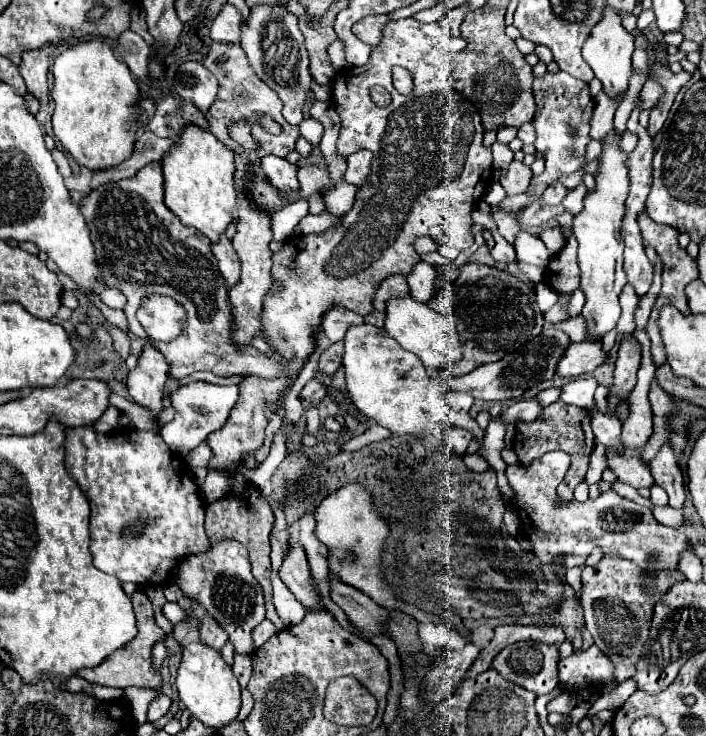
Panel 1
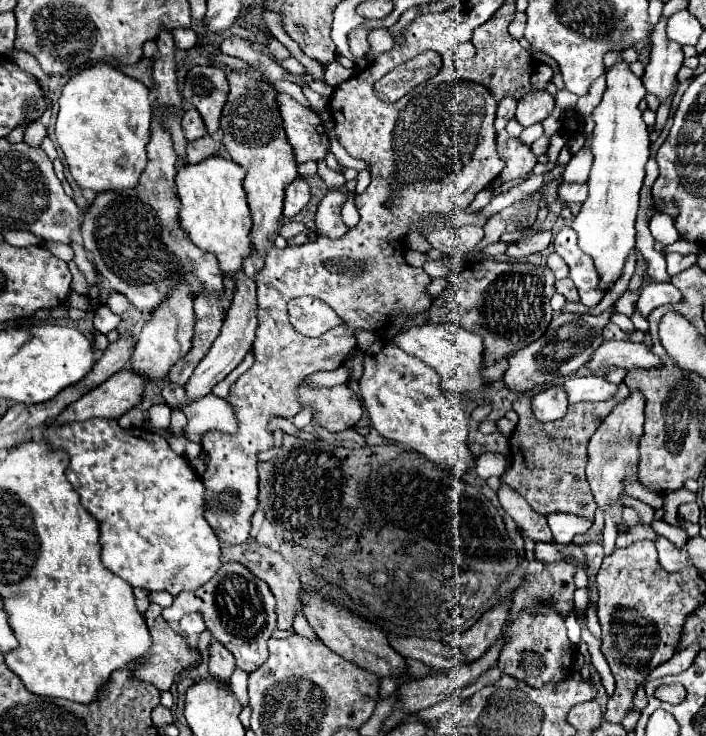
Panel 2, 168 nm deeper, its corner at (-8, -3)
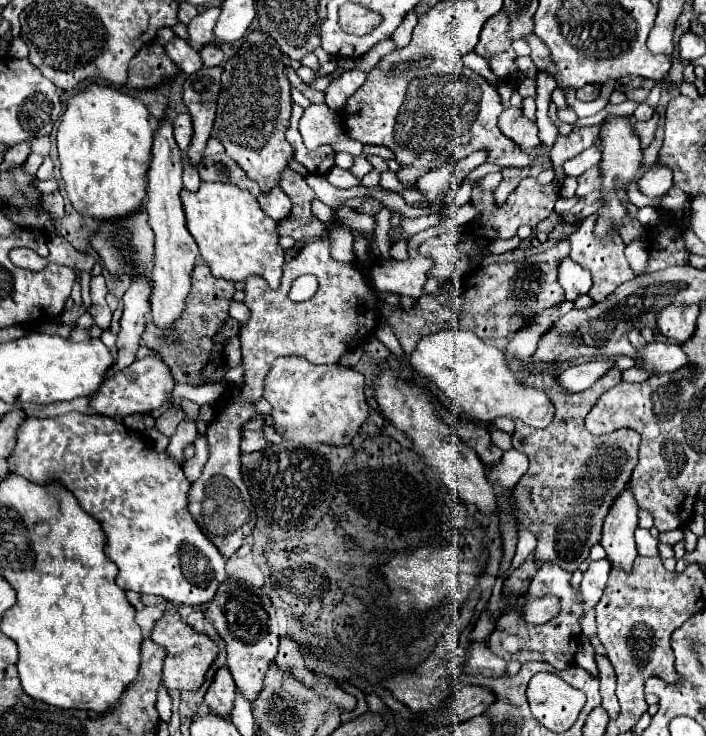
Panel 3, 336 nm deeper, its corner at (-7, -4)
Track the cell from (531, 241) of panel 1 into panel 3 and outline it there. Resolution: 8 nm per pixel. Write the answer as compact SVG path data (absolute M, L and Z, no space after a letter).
M571 258L561 260L557 278L559 278L561 288L565 290L567 300L575 300L577 296L587 294L587 290L591 288L591 274L587 274L587 270L583 270L575 262L571 262Z

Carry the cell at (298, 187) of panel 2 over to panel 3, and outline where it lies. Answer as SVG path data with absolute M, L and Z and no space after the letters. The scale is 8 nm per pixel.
M281 188L271 190L271 194L267 194L267 196L261 194L257 198L257 202L259 202L261 210L267 216L271 216L273 220L277 220L277 222L279 220L285 220L289 216L289 212L291 212L291 198Z

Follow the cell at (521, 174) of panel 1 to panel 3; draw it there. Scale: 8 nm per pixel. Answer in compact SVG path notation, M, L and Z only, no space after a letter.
M509 106L503 110L503 114L499 116L499 130L513 140L521 150L529 152L539 144L537 138L537 126L535 122L527 120L517 108Z

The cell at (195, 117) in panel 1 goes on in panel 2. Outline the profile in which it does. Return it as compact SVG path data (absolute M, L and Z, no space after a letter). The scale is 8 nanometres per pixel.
M190 109L190 111L182 113L182 131L184 131L184 137L188 141L196 141L196 139L206 135L206 127L204 127L202 117L196 109Z

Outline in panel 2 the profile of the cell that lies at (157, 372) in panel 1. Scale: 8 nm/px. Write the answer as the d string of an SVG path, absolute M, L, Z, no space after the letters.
M184 283L174 285L168 291L166 301L150 311L150 315L148 315L148 319L146 319L142 331L140 331L138 343L134 347L134 355L132 355L130 367L134 371L146 375L150 383L162 381L168 375L170 367L178 359L182 359L188 353L188 349L192 347L192 327L194 327L192 293L188 289L188 285L184 285Z

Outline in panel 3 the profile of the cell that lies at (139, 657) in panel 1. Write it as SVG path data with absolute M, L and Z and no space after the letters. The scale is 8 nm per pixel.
M171 608L155 622L151 640L167 650L163 676L161 676L163 688L167 688L167 690L197 690L203 684L203 676L209 670L213 658L217 656L217 646L211 642L209 636L193 630L189 624L185 624L181 620L177 610Z

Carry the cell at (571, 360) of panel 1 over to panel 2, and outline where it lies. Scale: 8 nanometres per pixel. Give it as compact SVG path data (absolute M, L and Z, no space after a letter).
M604 341L604 345L600 345L592 355L592 359L588 361L588 367L592 369L610 369L610 367L660 369L662 361L644 343Z

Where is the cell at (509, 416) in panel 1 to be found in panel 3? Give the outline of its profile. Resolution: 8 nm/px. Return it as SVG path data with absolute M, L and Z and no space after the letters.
M589 360L579 366L569 366L557 374L557 382L565 394L587 390L597 378L601 378L613 366L611 360Z

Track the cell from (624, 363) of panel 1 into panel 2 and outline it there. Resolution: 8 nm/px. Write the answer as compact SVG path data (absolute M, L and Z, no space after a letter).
M632 391L630 397L618 403L612 409L612 413L600 423L600 427L596 429L596 433L588 443L586 477L596 505L602 509L602 513L606 511L612 513L616 521L616 529L620 527L620 513L624 509L624 505L620 503L620 497L626 495L624 481L626 477L638 473L638 463L640 463L638 441L642 437L642 425L644 425L644 397L638 391Z

